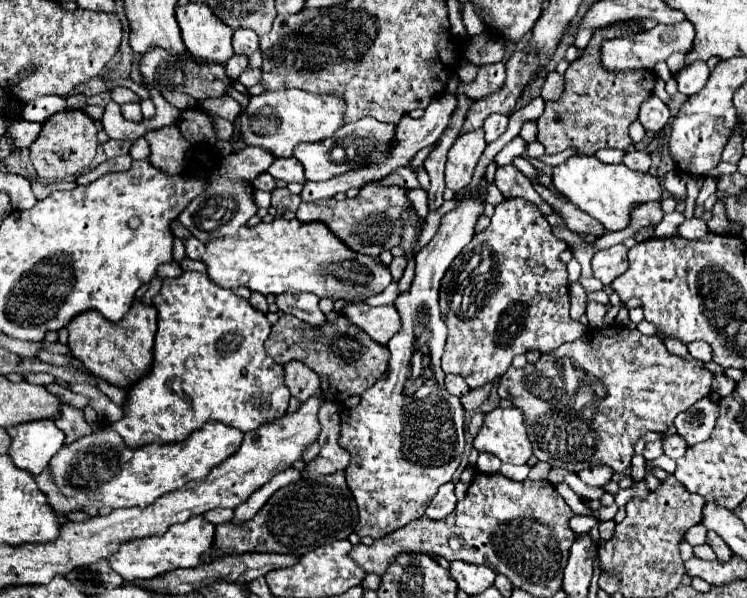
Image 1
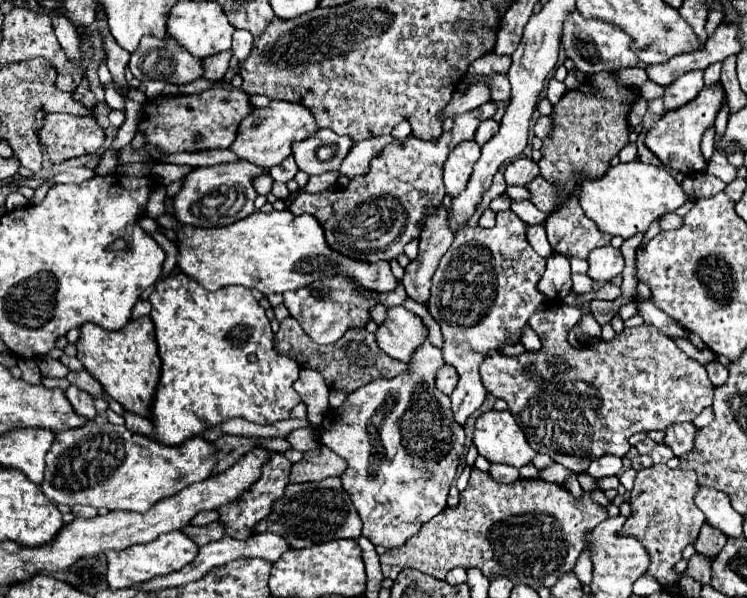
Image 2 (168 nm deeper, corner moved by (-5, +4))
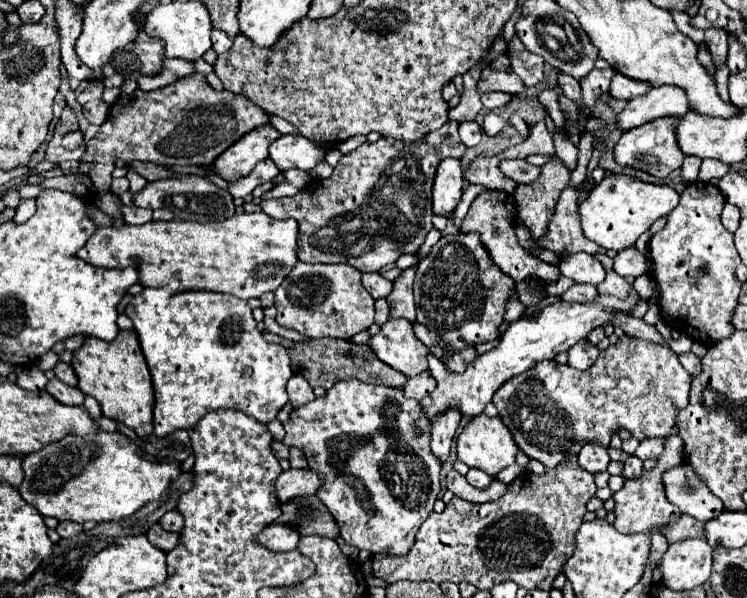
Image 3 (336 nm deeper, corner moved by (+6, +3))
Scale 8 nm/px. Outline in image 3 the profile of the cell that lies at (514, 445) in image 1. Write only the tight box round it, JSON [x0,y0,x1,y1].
[458,414,518,476]

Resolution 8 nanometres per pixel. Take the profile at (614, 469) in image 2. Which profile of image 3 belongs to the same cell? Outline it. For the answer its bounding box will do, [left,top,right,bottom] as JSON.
[578,444,610,474]

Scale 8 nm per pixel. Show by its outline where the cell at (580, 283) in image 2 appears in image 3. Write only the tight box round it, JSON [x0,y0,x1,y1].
[462,190,560,282]

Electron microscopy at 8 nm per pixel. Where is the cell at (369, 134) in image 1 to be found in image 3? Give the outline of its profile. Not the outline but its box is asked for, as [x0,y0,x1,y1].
[270,134,326,172]

